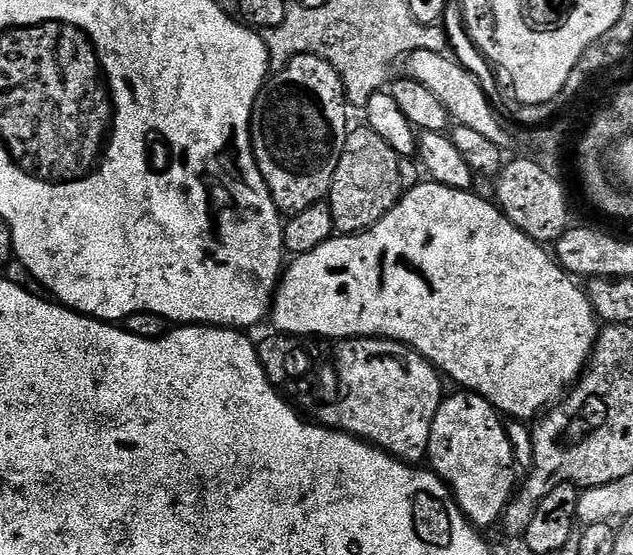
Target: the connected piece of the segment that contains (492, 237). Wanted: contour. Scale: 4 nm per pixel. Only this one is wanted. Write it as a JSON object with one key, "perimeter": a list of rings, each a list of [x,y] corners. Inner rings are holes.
{"perimeter":[[[428,179],[407,190],[381,221],[364,232],[348,236],[334,235],[329,241],[322,243],[322,247],[314,247],[314,251],[293,256],[276,287],[276,296],[272,298],[271,328],[278,333],[292,333],[301,339],[383,337],[389,341],[403,341],[415,353],[421,353],[430,364],[436,366],[447,380],[449,377],[460,384],[457,386],[461,390],[485,397],[501,414],[527,423],[539,418],[545,410],[557,404],[566,391],[571,390],[587,369],[588,362],[592,359],[592,350],[596,348],[598,318],[587,292],[575,285],[577,282],[560,268],[553,254],[549,250],[547,253],[544,250],[547,248],[541,242],[530,240],[517,225],[510,223],[510,219],[489,198],[488,201],[479,197],[476,191],[442,187],[438,182]]]}

